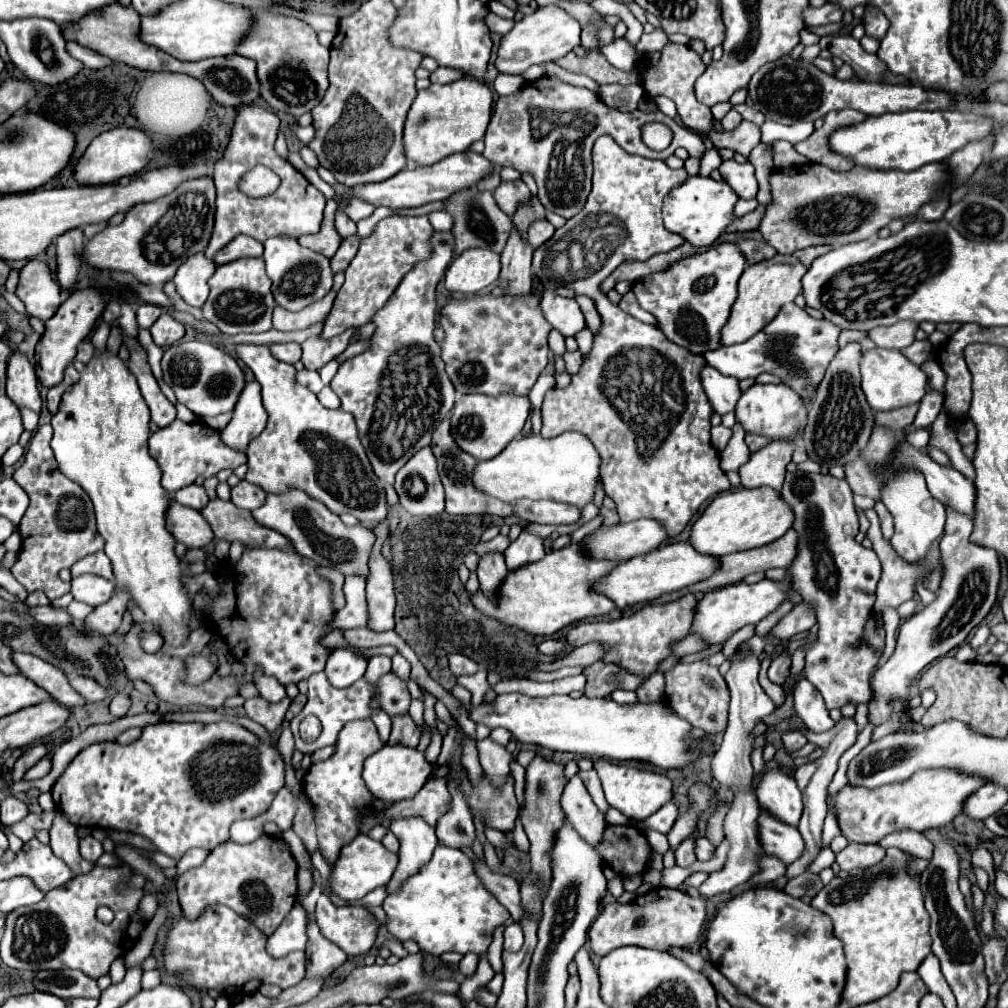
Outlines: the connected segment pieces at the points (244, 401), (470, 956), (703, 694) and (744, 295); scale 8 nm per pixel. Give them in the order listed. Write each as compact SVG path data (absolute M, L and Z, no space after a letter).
M251 381L241 391L233 409L233 419L221 431L225 445L245 451L247 443L257 437L267 425L267 411L261 405L261 389L257 381Z
M467 953L463 957L463 961L459 963L459 973L467 977L472 976L477 969L477 955L475 953Z
M703 657L693 663L677 663L665 673L665 701L679 717L687 719L693 727L705 729L709 735L717 735L727 729L729 687L717 667L711 667Z
M771 259L771 261L747 265L741 279L739 279L739 297L737 297L733 309L731 309L729 323L723 327L721 343L723 345L743 343L749 337L753 337L755 333L759 333L777 315L777 311L785 303L795 301L795 297L803 293L801 277L805 273L807 273L807 267L803 263L799 263L799 261L789 263L787 259L785 259L785 263L777 263L775 259Z

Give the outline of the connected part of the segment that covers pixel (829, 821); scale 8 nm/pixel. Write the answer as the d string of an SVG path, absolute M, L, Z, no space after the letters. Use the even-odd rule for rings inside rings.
M829 811L825 818L825 825L823 825L823 833L821 833L821 845L829 847L831 839L839 835L839 827L837 827L837 817L833 811Z

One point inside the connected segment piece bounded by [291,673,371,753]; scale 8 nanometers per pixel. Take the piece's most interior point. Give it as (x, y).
(333, 707)

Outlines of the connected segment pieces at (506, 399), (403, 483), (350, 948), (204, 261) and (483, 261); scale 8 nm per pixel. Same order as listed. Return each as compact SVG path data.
M465 393L453 407L451 415L451 433L457 445L471 453L475 459L491 459L499 455L509 441L513 441L531 411L531 403L527 397L519 397L515 393L499 393L499 395L483 395L483 393Z
M429 447L417 451L397 473L395 491L405 511L419 517L443 513L443 485Z
M323 895L317 901L315 919L321 933L335 941L349 957L365 955L375 945L379 923L365 907L337 907Z
M195 253L185 259L185 263L177 269L173 283L177 293L193 307L203 307L209 295L209 277L215 271L215 263L205 257L205 253Z
M467 249L457 255L445 273L445 287L465 295L479 293L493 281L501 271L499 255L489 249Z

